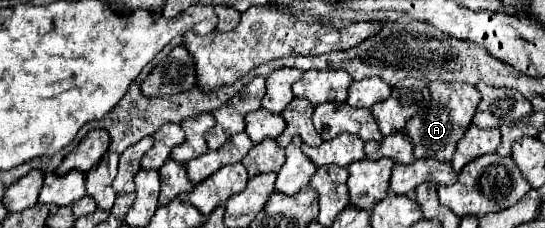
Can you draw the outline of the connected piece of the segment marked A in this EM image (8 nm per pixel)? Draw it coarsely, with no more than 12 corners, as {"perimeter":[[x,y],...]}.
{"perimeter":[[432,82],[410,118],[416,158],[450,162],[482,98],[466,82]]}

